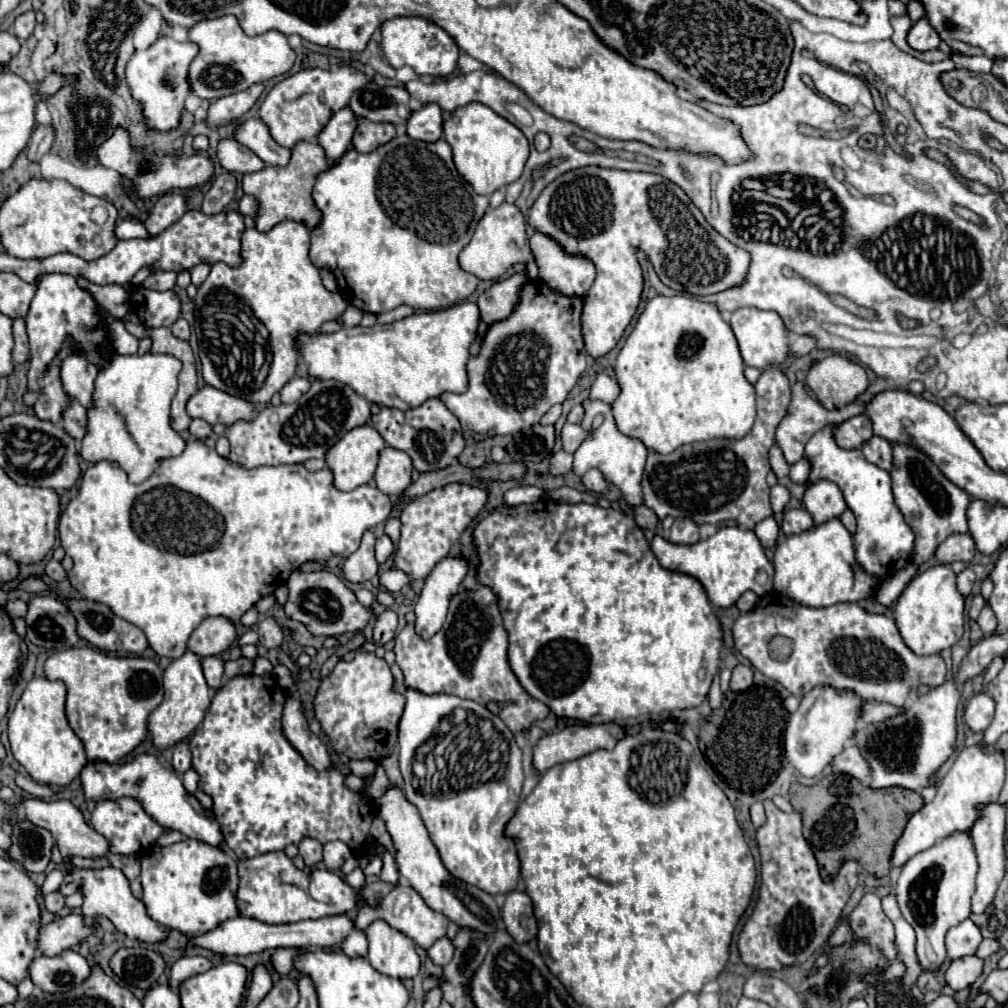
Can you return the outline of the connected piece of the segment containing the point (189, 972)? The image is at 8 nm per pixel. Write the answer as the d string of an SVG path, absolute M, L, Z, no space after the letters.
M183 956L183 958L179 958L171 966L171 974L169 974L167 986L173 988L173 990L177 990L177 986L181 982L185 982L185 978L191 978L193 974L207 972L209 968L211 968L211 962L205 956Z

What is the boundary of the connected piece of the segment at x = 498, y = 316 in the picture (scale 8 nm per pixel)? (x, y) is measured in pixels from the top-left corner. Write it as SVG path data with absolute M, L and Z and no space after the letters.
M517 272L507 280L497 280L487 292L483 292L477 302L481 310L481 320L487 326L505 320L515 310L519 292L525 282L529 282L529 276L525 272Z

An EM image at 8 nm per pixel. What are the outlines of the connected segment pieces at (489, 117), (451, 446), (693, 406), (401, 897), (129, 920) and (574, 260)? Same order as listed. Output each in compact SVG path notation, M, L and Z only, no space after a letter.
M461 106L451 114L449 120L443 122L443 128L443 138L453 148L453 160L459 174L475 188L477 194L491 196L495 190L515 182L523 174L529 158L529 142L515 124L495 114L489 106Z
M431 398L419 408L413 408L407 412L397 408L381 408L381 412L371 418L373 418L373 426L391 448L403 450L411 456L417 472L441 470L449 466L453 460L457 460L457 456L465 448L459 420L455 418L453 412L447 410L447 406L439 398Z
M683 294L671 298L655 296L647 302L615 362L617 382L621 386L619 398L613 402L615 424L623 434L639 438L659 454L669 454L683 444L715 438L739 440L755 422L755 388L747 382L743 368L735 334L715 304Z
M401 884L395 886L395 888L379 902L377 908L371 908L363 903L359 909L359 916L354 919L354 924L357 928L363 930L363 928L367 928L373 920L385 920L391 928L395 928L395 930L403 932L405 936L409 936L409 938L411 938L419 948L423 948L423 950L427 950L429 946L433 946L433 942L437 942L439 938L443 938L445 932L447 932L447 924L449 924L449 920L447 920L443 914L427 908L427 904L423 902L423 898L421 898L411 886L401 886Z
M113 866L103 868L103 870L79 870L73 868L71 874L65 876L59 892L63 896L69 896L73 892L77 892L77 888L81 888L81 894L85 896L85 902L81 906L81 914L89 920L95 914L103 914L107 916L115 928L123 934L127 934L133 940L141 940L141 942L149 942L149 944L157 944L163 942L169 936L169 930L165 926L161 926L159 922L153 922L153 918L149 918L149 914L145 914L145 906L141 906L141 900L133 896L129 882L125 878L125 874Z
M535 232L531 250L537 258L539 280L559 294L585 296L595 280L595 266L583 256L569 256L555 240Z

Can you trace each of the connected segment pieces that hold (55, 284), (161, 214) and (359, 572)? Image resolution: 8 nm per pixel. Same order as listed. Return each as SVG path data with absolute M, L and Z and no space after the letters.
M45 274L39 278L37 292L25 320L31 344L31 368L27 374L27 386L29 390L39 392L39 398L33 406L35 416L47 422L61 422L61 414L65 412L65 406L69 406L69 394L65 392L59 378L59 366L51 366L51 362L57 358L63 342L69 338L73 354L85 356L93 366L107 368L111 356L105 356L103 350L111 342L109 330L93 294L81 288L77 278L69 274Z
M173 192L173 194L159 196L159 200L149 210L147 220L143 222L147 232L149 232L149 236L161 234L167 226L177 222L177 218L181 218L185 214L185 210L187 210L187 206L185 206L183 194Z
M367 530L361 538L361 546L349 558L345 558L343 574L349 582L365 582L377 574L379 564L375 560L373 548L375 548L375 534Z

